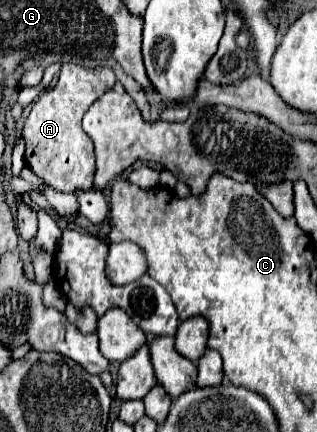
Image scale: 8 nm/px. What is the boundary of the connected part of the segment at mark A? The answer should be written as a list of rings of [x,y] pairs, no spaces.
[[[67,64],[61,68],[61,78],[55,88],[45,92],[41,100],[29,112],[29,120],[23,124],[25,138],[25,164],[51,184],[59,192],[73,192],[77,186],[91,190],[95,176],[95,154],[93,142],[81,128],[81,118],[87,108],[99,100],[115,84],[115,74],[111,68],[81,68]]]

